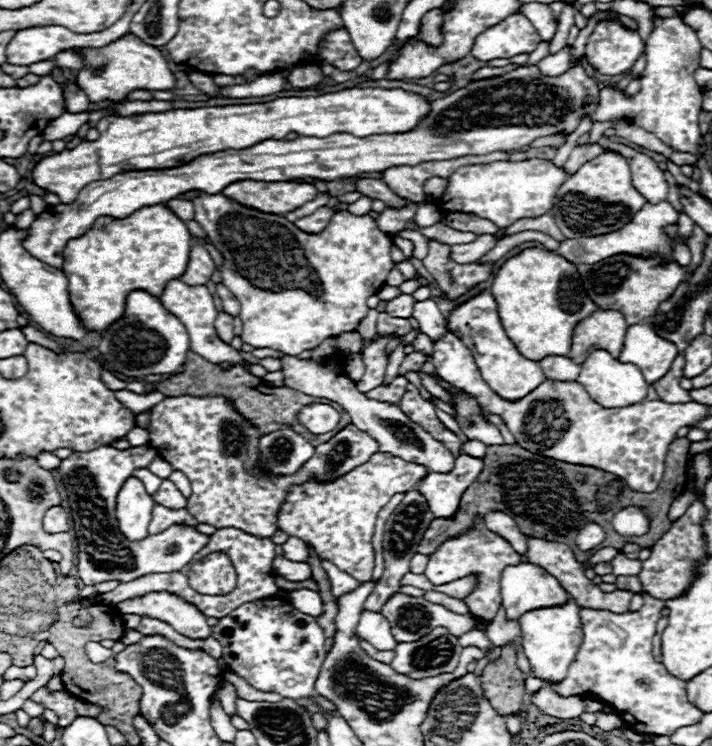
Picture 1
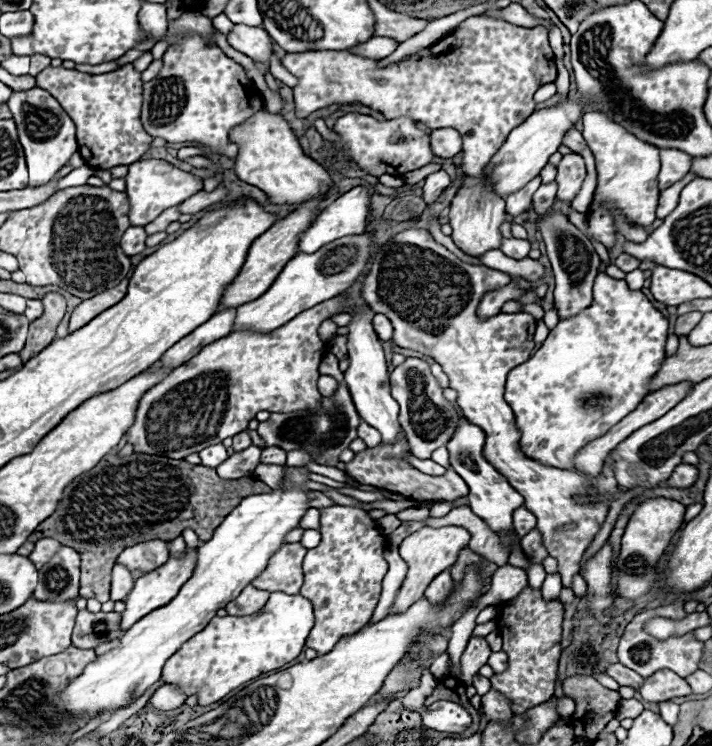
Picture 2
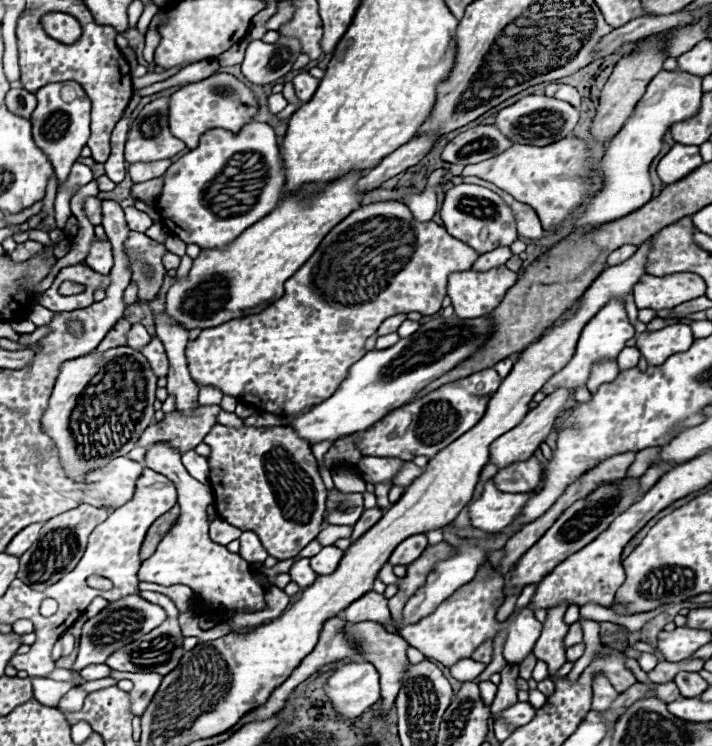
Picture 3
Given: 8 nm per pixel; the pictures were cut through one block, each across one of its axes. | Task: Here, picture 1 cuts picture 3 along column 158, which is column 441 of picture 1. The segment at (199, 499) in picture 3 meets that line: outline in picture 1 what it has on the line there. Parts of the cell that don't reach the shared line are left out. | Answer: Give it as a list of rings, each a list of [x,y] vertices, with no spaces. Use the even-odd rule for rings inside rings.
[[[284,356],[282,358],[282,374],[284,374],[284,386],[306,392],[308,396],[318,396],[318,398],[328,398],[336,404],[340,404],[352,422],[358,428],[364,428],[366,432],[372,432],[380,444],[380,452],[390,452],[392,456],[400,456],[404,460],[412,460],[416,464],[426,466],[430,472],[450,472],[454,468],[454,456],[452,452],[434,440],[424,428],[420,428],[416,422],[412,422],[396,404],[388,402],[376,402],[368,400],[358,388],[356,382],[352,382],[336,356],[322,360],[322,362],[312,362],[312,360],[300,360],[296,356]],[[476,518],[470,532],[466,532],[458,538],[450,538],[450,540],[442,542],[438,546],[438,550],[428,556],[424,576],[432,584],[448,584],[448,582],[454,582],[456,578],[464,578],[464,576],[474,574],[478,578],[478,584],[464,598],[464,602],[468,604],[472,616],[482,618],[482,620],[492,620],[496,616],[498,606],[502,604],[502,598],[500,598],[500,572],[504,570],[504,564],[518,564],[520,560],[522,560],[522,556],[512,548],[512,544],[508,540],[504,540],[496,532],[488,530],[486,524],[484,524],[484,518]]]

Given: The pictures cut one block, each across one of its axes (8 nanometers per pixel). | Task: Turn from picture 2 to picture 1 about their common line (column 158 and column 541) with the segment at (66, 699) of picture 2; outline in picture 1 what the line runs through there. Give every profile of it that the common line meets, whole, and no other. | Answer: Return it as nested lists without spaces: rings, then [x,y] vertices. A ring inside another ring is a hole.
[[[568,600],[562,606],[550,606],[550,608],[538,608],[538,610],[530,610],[524,616],[518,618],[518,624],[522,628],[522,650],[526,654],[526,658],[532,664],[532,670],[536,678],[542,680],[562,680],[568,672],[568,666],[572,664],[580,644],[582,644],[582,624],[580,624],[580,616],[578,616],[580,606],[576,604],[576,600]]]

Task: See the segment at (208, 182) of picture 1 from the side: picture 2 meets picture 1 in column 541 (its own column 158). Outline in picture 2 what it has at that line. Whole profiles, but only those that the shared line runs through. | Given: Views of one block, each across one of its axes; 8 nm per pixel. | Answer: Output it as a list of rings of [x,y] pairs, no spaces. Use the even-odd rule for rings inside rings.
[[[190,34],[180,40],[176,46],[168,48],[162,58],[162,70],[158,76],[144,84],[144,104],[142,104],[142,126],[154,138],[164,138],[166,142],[194,142],[208,148],[212,154],[234,158],[238,148],[228,140],[228,132],[250,118],[254,112],[262,108],[262,96],[256,86],[248,80],[244,68],[228,58],[218,46],[210,48],[202,42],[202,38]]]

